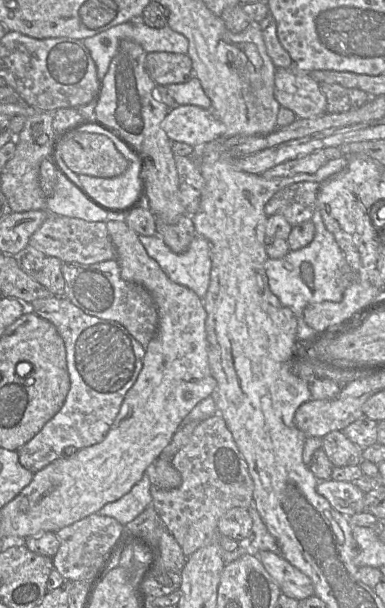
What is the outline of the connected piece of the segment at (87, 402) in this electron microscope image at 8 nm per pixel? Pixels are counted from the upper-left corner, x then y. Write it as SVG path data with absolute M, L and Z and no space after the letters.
M49 296L30 303L30 309L52 323L62 337L66 348L70 389L59 412L26 444L17 450L20 464L36 473L61 457L66 447L77 450L101 442L119 413L128 390L134 385L142 369L145 355L143 347L121 324L89 315L65 296Z

